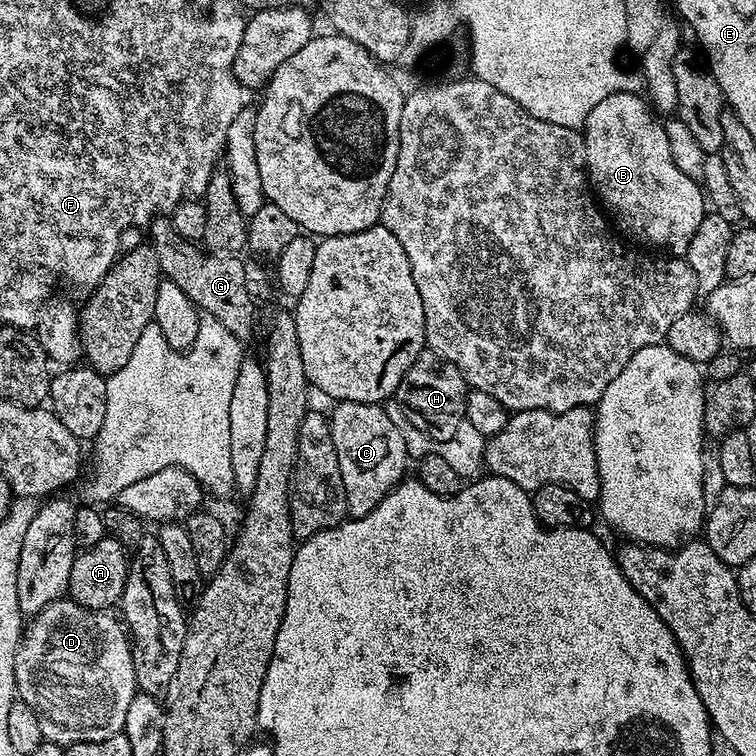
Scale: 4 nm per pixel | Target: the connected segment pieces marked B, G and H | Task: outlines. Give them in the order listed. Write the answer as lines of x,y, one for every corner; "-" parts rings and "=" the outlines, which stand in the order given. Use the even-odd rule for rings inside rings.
629,90
627,92
619,92
618,94
610,94
610,98
602,98
602,102
598,102
598,106
594,106
594,110
590,110
590,114
586,118
582,129
584,162
588,179
595,195
598,197
599,203
607,209
615,223
617,220
634,239
645,240
646,243
653,244
656,248
661,248
664,251
661,253
671,254
673,257
680,258
687,253
690,246
690,238
694,238
694,230
698,230
698,222
702,222
702,218
706,215
706,193
697,180
687,177
678,166
678,162
674,162
674,154
670,154
670,138
666,138
666,130
664,129
665,121
653,111
649,101
643,95
640,95
641,97
635,96
634,93
635,91
=
168,218
153,220
150,231
150,247
158,254
163,279
174,282
203,315
218,318
234,338
248,342
256,328
256,304
248,293
248,272
240,258
205,255
199,243
179,236
=
425,350
418,354
410,370
406,370
394,400
411,424
422,430
422,434
432,440
448,440
464,420
469,391
468,384
454,362
442,358
436,352

